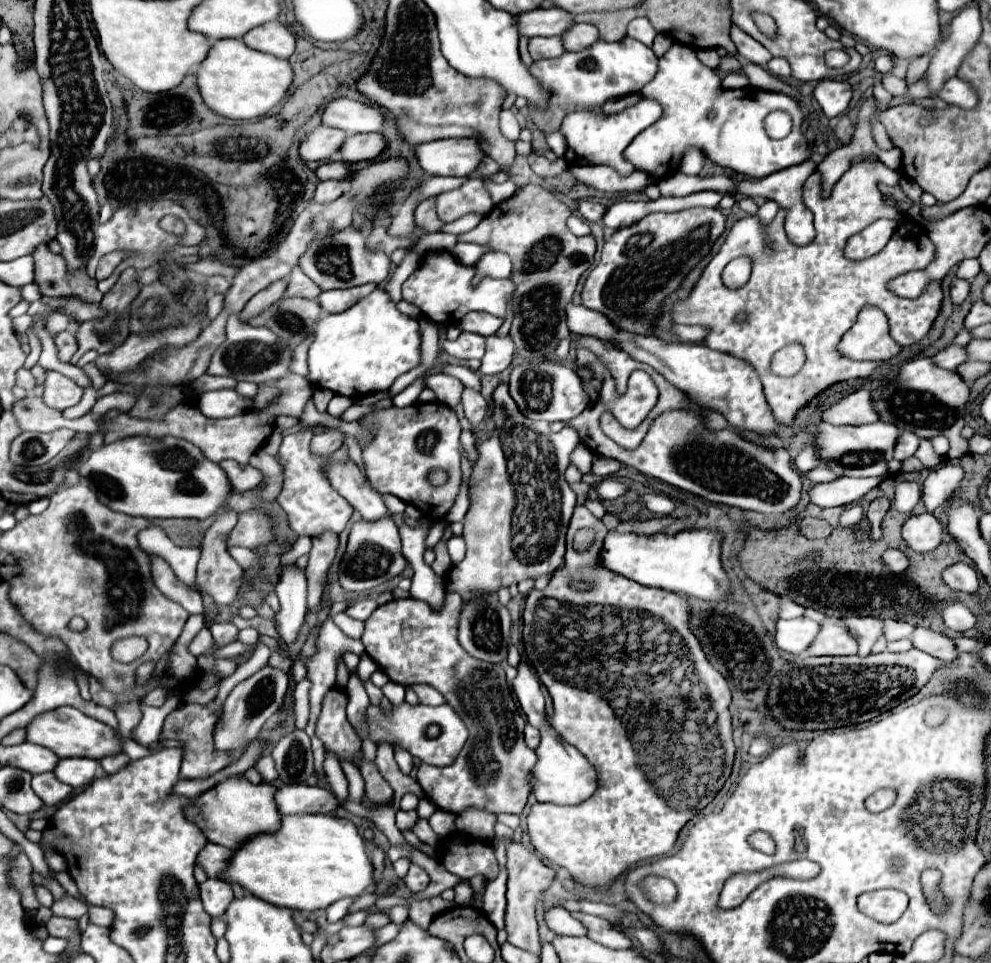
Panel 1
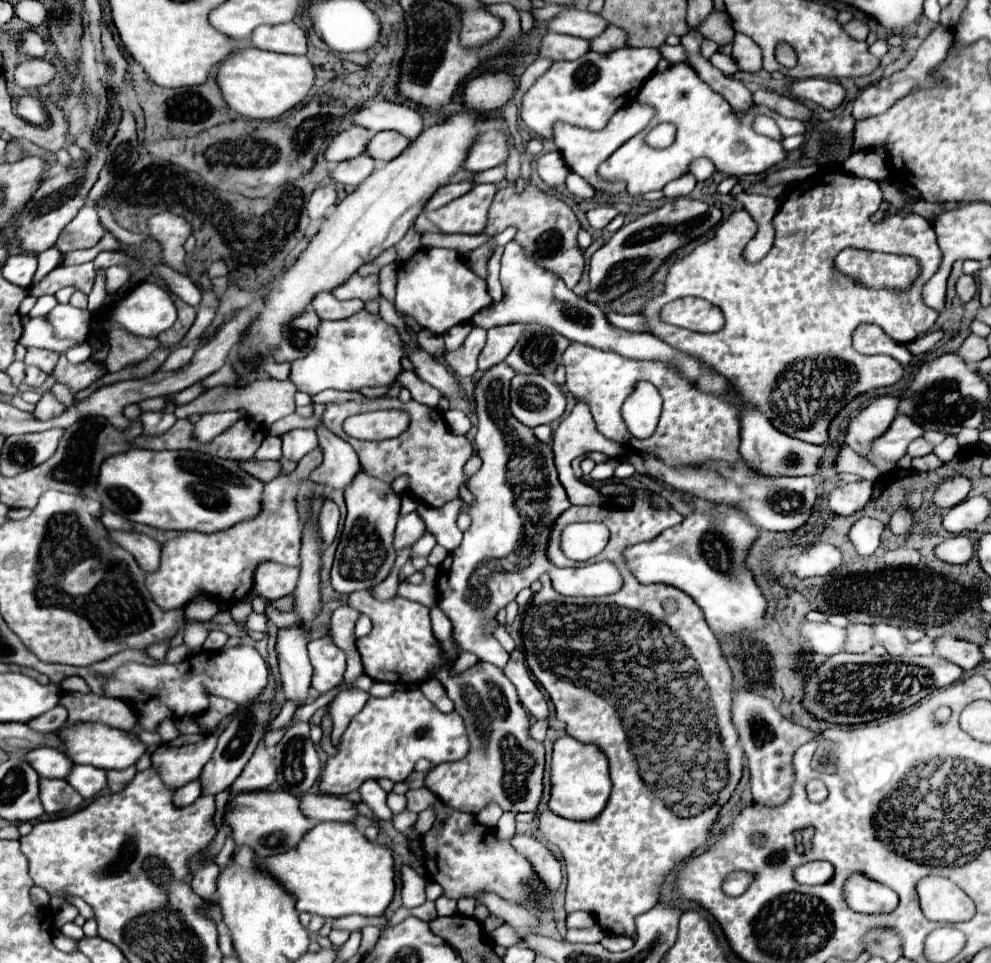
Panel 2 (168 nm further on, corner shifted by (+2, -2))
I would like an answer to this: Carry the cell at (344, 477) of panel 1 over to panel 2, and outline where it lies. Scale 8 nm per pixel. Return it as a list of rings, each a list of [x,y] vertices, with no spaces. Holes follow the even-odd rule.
[[[322,423],[316,425],[316,435],[320,441],[320,449],[324,453],[324,461],[310,475],[310,481],[318,485],[328,485],[334,489],[346,489],[352,483],[352,477],[360,471],[360,461],[348,445],[348,441],[336,437]]]

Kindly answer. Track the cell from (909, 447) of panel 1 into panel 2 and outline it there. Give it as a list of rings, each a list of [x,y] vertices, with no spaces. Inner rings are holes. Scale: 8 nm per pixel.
[[[916,439],[916,441],[912,441],[910,443],[910,447],[908,447],[908,455],[910,457],[922,457],[922,455],[928,455],[928,453],[932,453],[934,451],[934,445],[932,443],[928,443],[926,439]]]

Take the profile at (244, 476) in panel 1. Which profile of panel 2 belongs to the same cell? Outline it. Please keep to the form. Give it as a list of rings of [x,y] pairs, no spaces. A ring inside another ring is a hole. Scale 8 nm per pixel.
[[[244,461],[244,463],[240,463],[240,467],[244,467],[244,471],[252,473],[254,477],[258,477],[264,483],[272,481],[282,471],[280,461]]]

